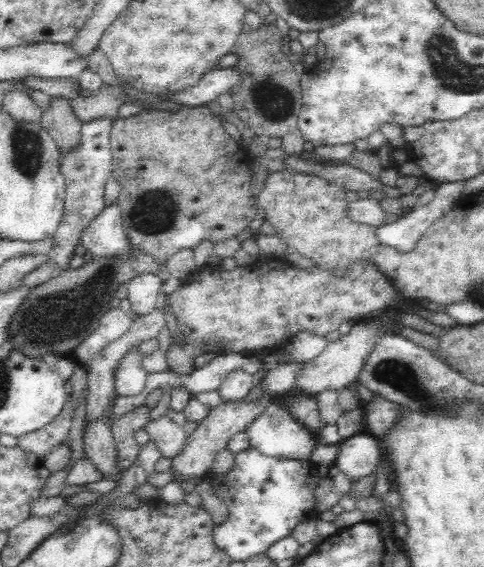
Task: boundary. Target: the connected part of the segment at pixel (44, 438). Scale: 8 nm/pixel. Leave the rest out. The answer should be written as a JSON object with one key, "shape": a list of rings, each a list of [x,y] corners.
{"shape":[[[68,393],[68,399],[66,399],[62,413],[42,429],[17,437],[16,446],[24,453],[33,453],[38,459],[44,460],[50,451],[54,451],[56,447],[60,447],[66,441],[70,425],[72,425],[73,412],[74,409]]]}

